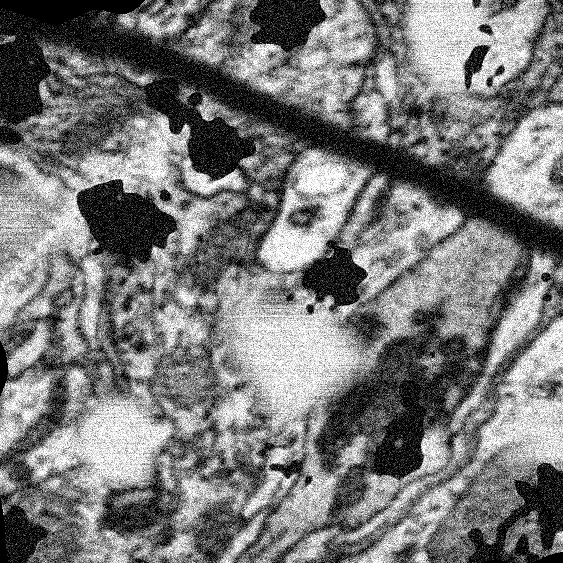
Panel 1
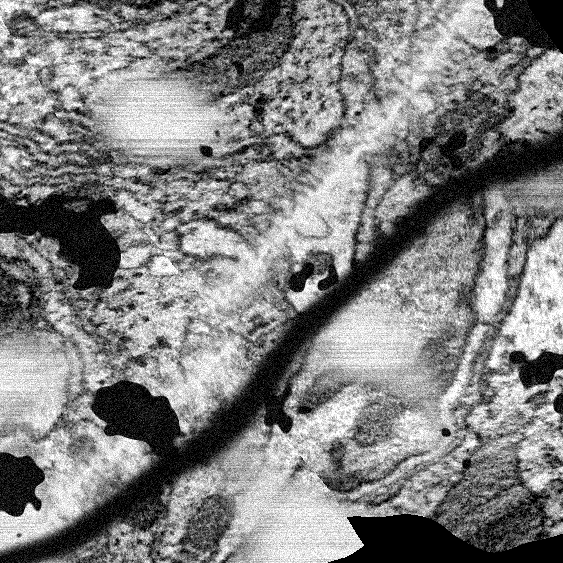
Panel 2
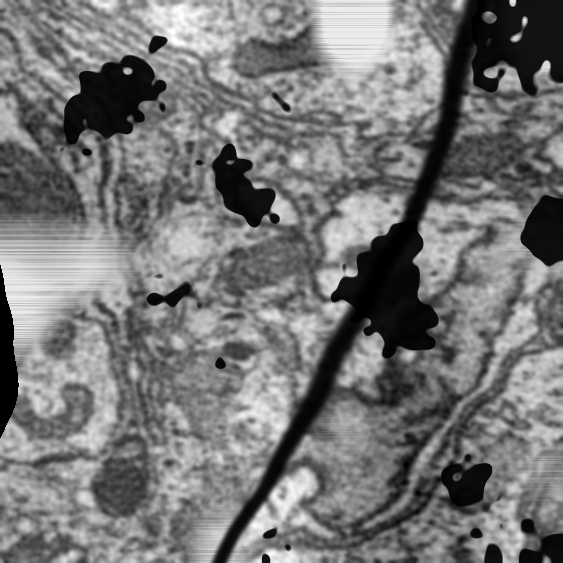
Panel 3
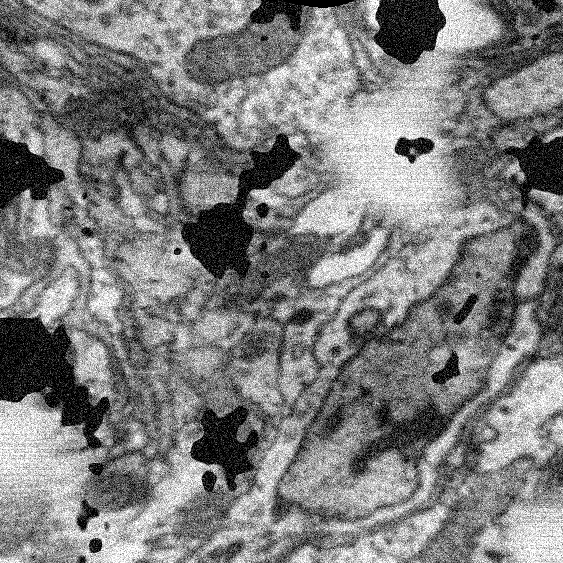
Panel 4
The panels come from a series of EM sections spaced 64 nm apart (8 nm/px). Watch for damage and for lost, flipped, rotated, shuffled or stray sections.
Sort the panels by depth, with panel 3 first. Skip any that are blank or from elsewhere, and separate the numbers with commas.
3, 4, 2, 1

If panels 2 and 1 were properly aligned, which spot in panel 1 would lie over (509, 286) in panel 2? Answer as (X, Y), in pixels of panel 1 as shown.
(544, 323)

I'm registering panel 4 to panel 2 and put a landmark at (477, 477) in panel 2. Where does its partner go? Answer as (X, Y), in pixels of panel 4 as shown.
(433, 551)

